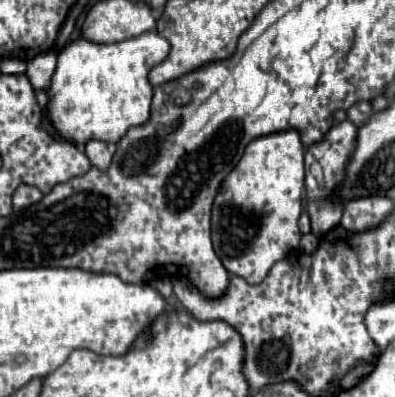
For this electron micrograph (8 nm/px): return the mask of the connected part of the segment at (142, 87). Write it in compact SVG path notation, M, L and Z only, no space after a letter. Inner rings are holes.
M157 31L111 45L79 37L61 49L49 87L49 117L61 137L73 143L87 143L91 139L117 143L129 127L145 123L153 99L149 71L165 61L169 49L169 41Z

